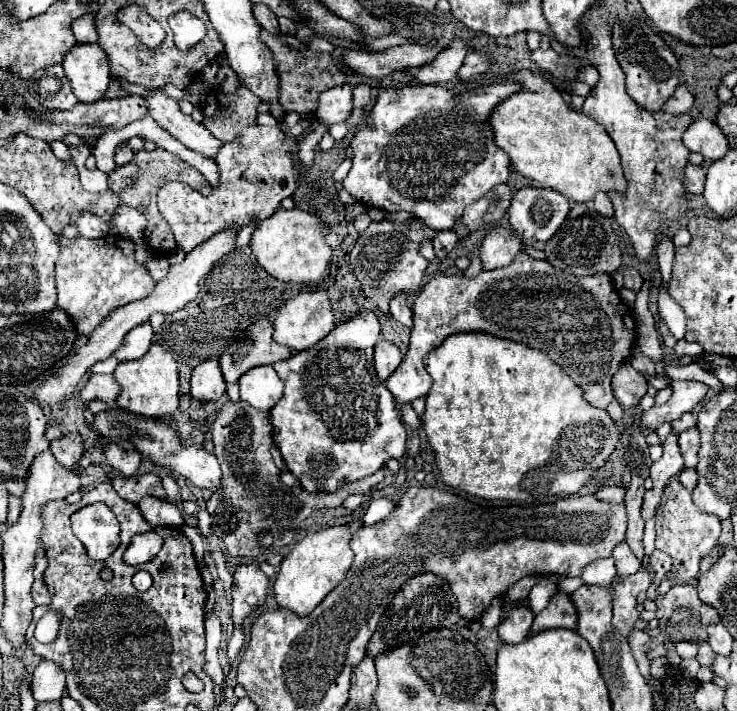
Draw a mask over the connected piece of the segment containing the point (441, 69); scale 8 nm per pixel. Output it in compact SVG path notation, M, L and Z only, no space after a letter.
M453 41L445 51L441 51L435 61L429 65L411 69L411 77L417 81L417 85L447 85L455 79L457 69L463 65L463 59L467 55L469 47L463 41Z

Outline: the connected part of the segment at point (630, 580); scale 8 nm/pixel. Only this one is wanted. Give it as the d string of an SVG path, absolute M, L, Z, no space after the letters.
M639 569L635 575L627 577L615 577L611 583L611 597L613 597L613 627L627 635L635 621L639 619L639 613L635 609L637 595L641 591L647 591L653 583L653 577L647 573L647 569Z

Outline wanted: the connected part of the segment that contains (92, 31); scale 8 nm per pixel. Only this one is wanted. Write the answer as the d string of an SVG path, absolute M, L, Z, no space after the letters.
M83 15L73 23L73 33L77 43L95 43L97 41L97 25L93 23L93 15Z

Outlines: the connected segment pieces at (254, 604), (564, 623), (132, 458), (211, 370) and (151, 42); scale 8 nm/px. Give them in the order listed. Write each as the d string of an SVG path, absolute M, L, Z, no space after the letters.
M239 563L233 573L233 621L235 625L241 625L243 619L259 609L265 603L269 587L269 577L255 565L255 563Z
M557 591L549 607L535 615L529 635L535 635L547 629L575 629L575 623L577 623L577 613L573 603L569 601L569 595Z
M107 443L103 447L103 453L105 453L107 463L113 469L117 469L123 477L131 477L137 471L139 461L141 461L141 455L137 451L127 451L117 443Z
M211 357L197 365L191 375L191 397L199 403L217 401L225 393L225 381L219 369L219 357Z
M125 5L121 7L121 11L117 13L117 19L127 25L139 39L141 43L145 43L149 49L157 49L163 39L166 37L166 32L163 27L152 19L147 11L139 5Z

